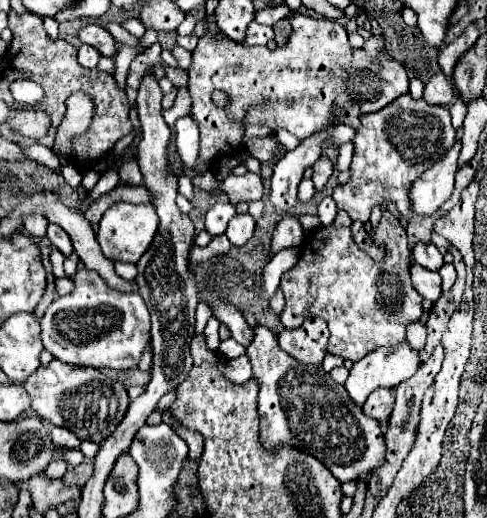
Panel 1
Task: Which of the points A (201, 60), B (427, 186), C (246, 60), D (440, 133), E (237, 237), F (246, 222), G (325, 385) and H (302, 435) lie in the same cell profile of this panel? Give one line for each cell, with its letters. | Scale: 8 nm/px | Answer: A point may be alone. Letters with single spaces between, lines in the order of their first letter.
A C
B
D
E F
G H

